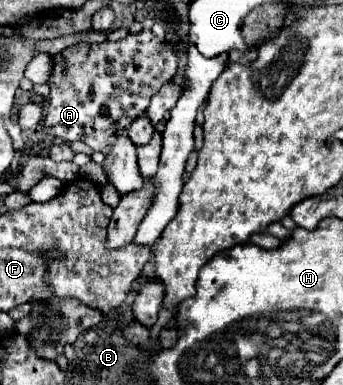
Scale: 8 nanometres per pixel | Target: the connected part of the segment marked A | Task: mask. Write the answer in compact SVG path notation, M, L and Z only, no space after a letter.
M140 30L138 34L128 34L118 42L102 42L88 44L80 42L70 46L52 58L52 72L48 78L50 94L44 106L44 130L62 138L64 142L84 142L94 150L104 150L110 146L114 134L126 130L138 116L142 116L150 104L150 98L162 88L162 84L170 82L178 72L178 50L172 44L160 42L160 38L152 30Z

